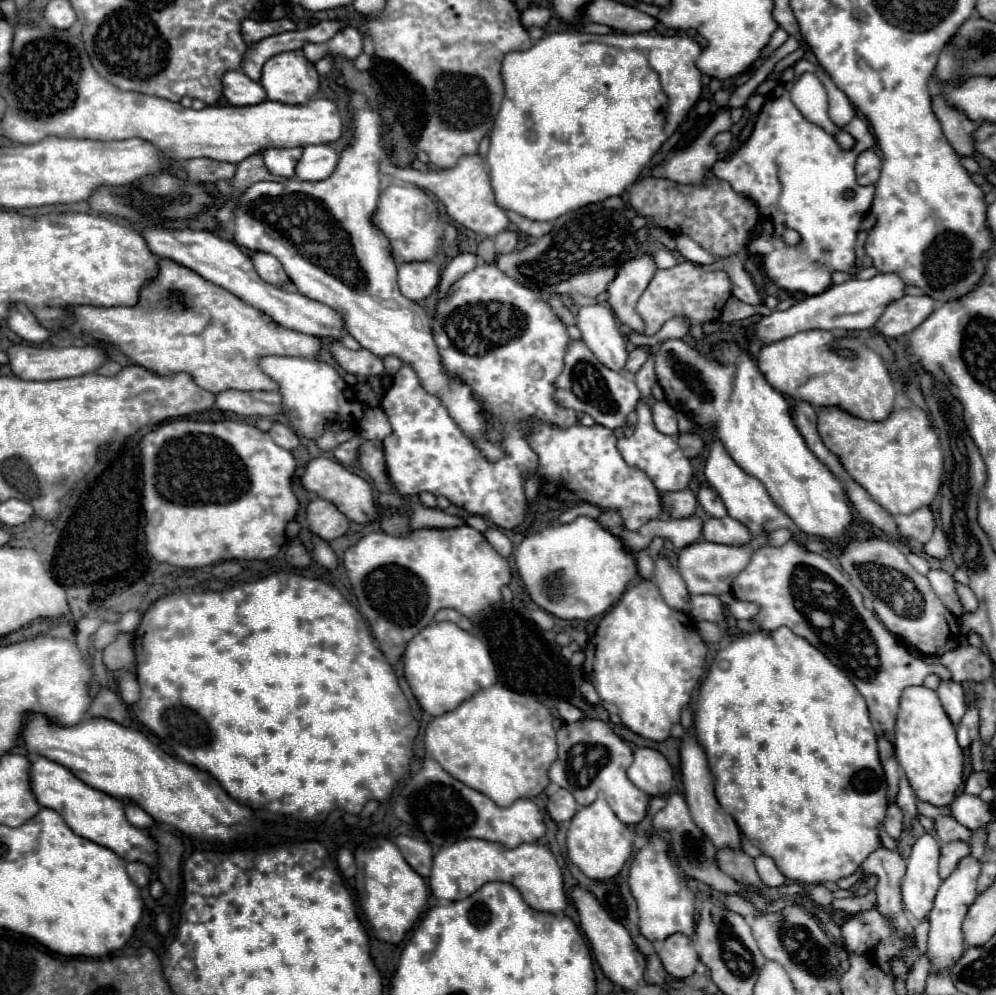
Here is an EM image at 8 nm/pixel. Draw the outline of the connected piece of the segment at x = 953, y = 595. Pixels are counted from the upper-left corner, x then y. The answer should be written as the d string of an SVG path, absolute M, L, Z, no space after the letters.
M932 569L932 571L928 573L928 579L930 579L936 595L938 595L940 601L944 603L944 607L946 607L952 615L960 617L960 615L964 613L964 607L962 607L962 601L960 601L960 597L958 597L958 593L956 593L956 581L954 581L954 577L952 577L950 573L942 571L942 569Z

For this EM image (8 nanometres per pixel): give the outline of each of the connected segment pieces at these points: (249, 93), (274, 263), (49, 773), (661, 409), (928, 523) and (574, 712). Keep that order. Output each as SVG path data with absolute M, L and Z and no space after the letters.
M228 71L222 77L222 85L222 93L230 105L256 105L266 99L262 85L246 77L242 71Z
M254 251L250 255L252 263L254 263L254 269L258 271L258 275L270 283L270 285L278 285L280 283L280 261L268 253L262 253L262 251Z
M34 757L30 761L30 789L42 807L54 809L62 815L66 825L80 837L90 839L102 847L112 849L124 861L142 861L150 867L156 865L156 843L150 835L126 821L122 801L82 783L70 769L54 763L46 757Z
M654 401L652 403L652 415L654 415L654 425L660 433L666 433L666 435L678 433L676 411L668 405L668 401Z
M922 507L910 515L896 515L892 519L902 537L914 539L922 545L930 539L932 531L934 531L934 513L930 507Z
M560 701L560 703L556 705L556 711L558 711L558 717L560 717L564 723L582 719L582 711L580 711L578 707L574 707L572 703L568 703L568 701Z

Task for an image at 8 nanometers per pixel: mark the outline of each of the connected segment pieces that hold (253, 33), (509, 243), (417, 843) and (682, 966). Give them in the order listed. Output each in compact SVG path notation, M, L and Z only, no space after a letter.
M244 19L240 23L242 35L246 37L246 43L256 43L264 37L278 35L284 31L294 31L296 23L292 19L278 19L278 21L254 21L254 19Z
M514 231L500 233L496 237L496 249L498 249L498 253L510 253L510 251L514 251L516 241L518 241L518 235Z
M398 835L394 843L402 851L402 855L410 863L410 867L414 871L418 871L418 875L422 875L422 877L430 875L432 849L430 849L430 845L426 841L420 841L420 839L408 837L408 835Z
M670 935L660 953L658 953L664 969L668 975L676 977L676 979L686 979L694 973L694 967L698 963L698 953L692 945L692 941L686 935Z

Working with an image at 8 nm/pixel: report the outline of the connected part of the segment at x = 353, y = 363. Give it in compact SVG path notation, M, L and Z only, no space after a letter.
M330 341L326 345L326 349L330 349L330 353L334 355L336 363L346 371L352 373L356 377L380 377L384 371L382 359L374 357L368 349L358 349L358 351L350 351L346 349L340 341Z

